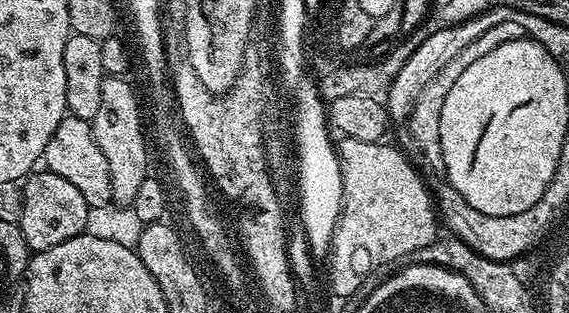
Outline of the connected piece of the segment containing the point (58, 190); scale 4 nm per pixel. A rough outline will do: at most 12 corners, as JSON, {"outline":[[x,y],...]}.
{"outline":[[50,172],[22,183],[28,251],[88,229],[85,196]]}

